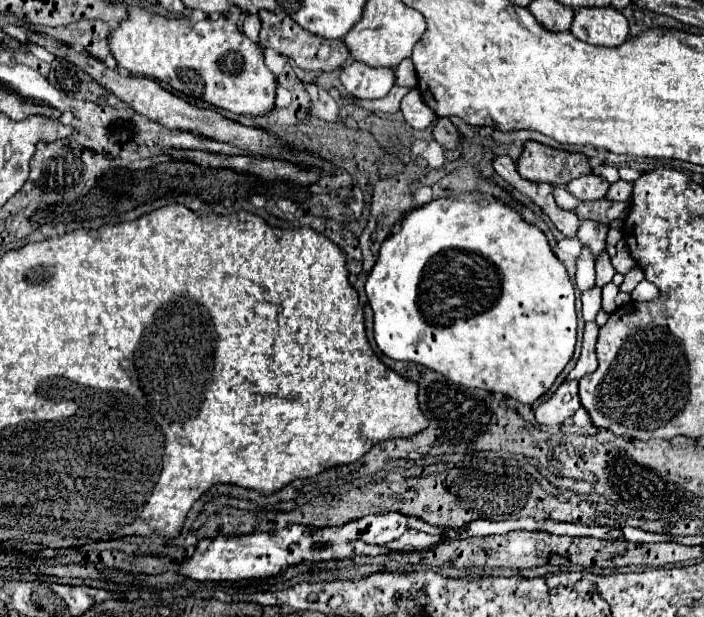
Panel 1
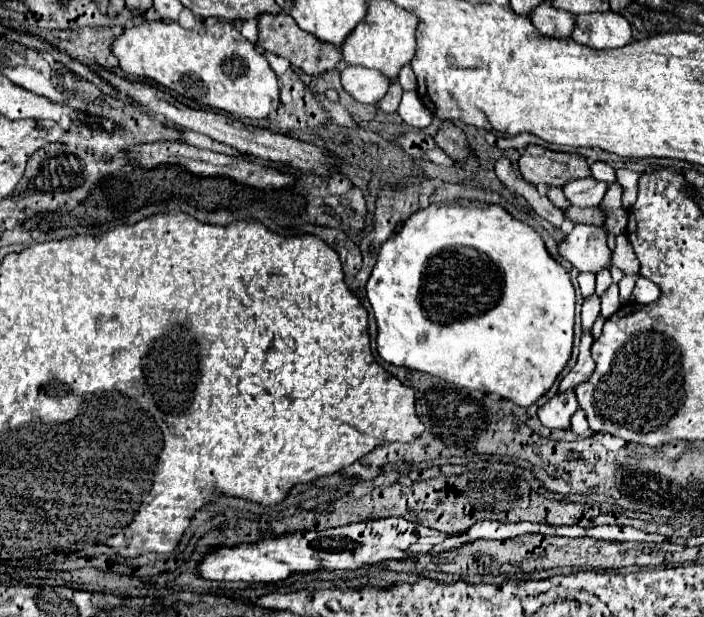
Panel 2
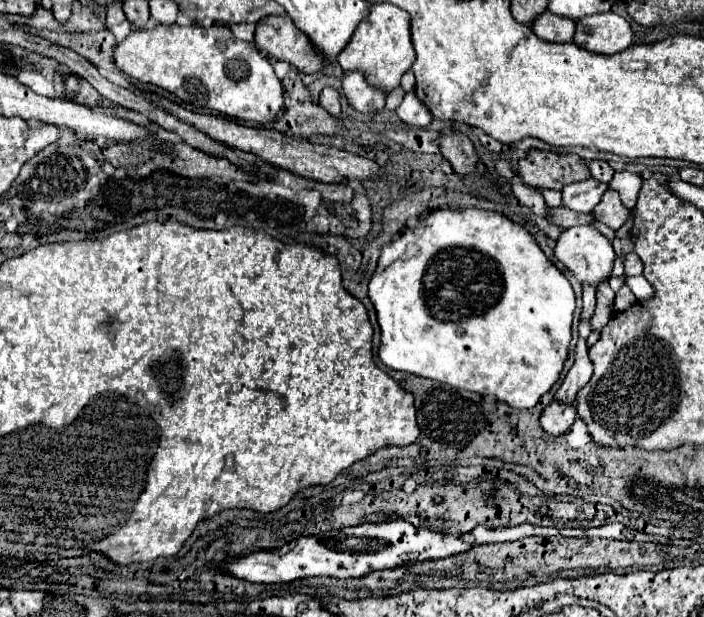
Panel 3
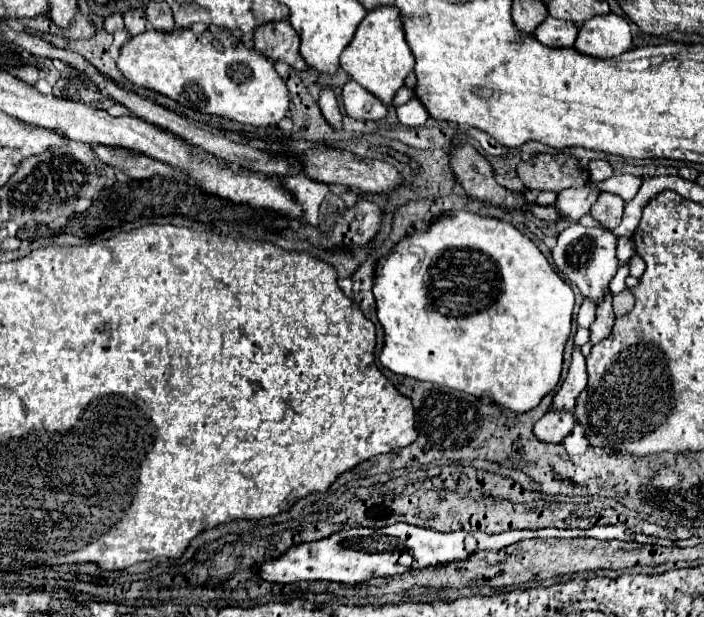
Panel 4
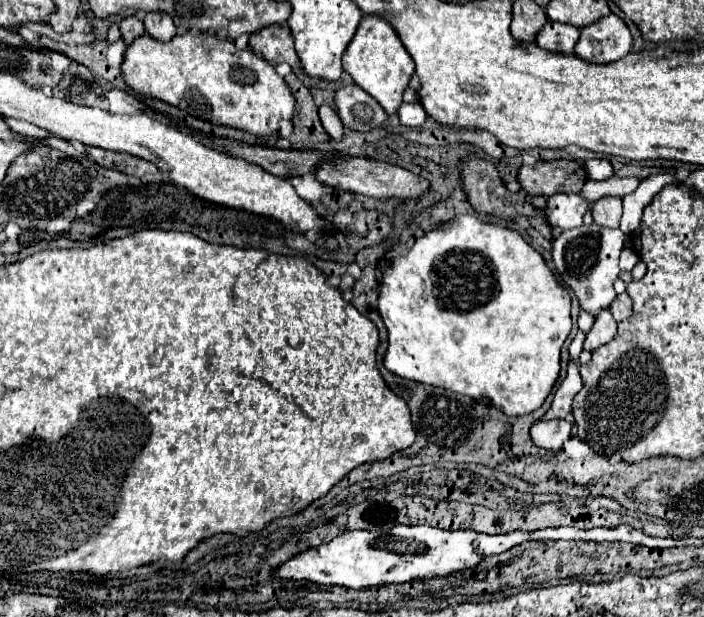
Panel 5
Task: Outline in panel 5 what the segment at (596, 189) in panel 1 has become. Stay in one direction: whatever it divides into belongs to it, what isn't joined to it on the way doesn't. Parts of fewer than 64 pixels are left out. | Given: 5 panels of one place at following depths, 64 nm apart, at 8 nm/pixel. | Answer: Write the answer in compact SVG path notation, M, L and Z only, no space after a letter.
M556 194L548 198L546 218L554 228L570 230L582 226L582 216L588 208L590 202L582 194Z

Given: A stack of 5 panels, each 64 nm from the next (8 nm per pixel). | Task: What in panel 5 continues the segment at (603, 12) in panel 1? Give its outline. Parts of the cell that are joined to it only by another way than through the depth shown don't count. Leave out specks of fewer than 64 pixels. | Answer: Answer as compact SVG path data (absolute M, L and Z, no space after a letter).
M616 14L604 16L596 24L580 30L580 40L574 48L576 56L588 62L604 64L626 56L632 48L632 36L622 18Z

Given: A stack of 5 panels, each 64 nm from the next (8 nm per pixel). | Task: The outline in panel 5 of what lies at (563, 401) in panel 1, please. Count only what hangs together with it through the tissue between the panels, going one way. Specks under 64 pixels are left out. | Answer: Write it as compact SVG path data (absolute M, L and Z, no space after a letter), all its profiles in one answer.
M540 420L530 428L530 436L536 446L546 450L560 450L562 444L570 438L572 422L560 420Z

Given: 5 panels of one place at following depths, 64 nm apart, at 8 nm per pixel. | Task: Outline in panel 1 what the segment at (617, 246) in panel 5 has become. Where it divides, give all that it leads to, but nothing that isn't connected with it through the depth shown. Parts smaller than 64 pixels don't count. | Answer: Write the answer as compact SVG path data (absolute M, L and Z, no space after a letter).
M582 220L576 238L580 240L582 246L590 248L594 254L600 254L606 246L608 230L610 230L608 224L602 224L602 222L596 222L596 220Z

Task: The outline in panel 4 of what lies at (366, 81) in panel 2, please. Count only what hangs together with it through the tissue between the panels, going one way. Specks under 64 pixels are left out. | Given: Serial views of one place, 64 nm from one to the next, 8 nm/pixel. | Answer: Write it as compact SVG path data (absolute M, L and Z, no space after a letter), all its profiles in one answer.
M348 80L342 88L342 98L344 98L344 108L348 116L356 120L380 120L386 116L388 108L386 104L376 98L372 92L362 88L356 80Z

